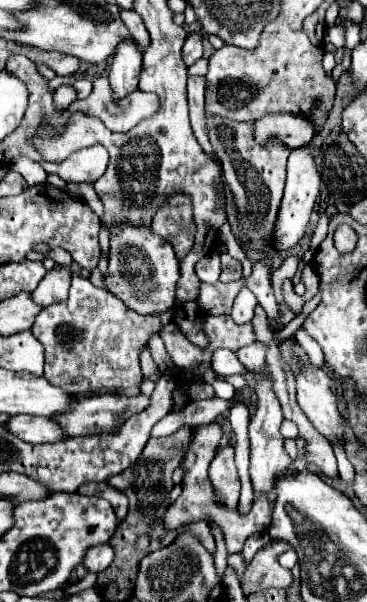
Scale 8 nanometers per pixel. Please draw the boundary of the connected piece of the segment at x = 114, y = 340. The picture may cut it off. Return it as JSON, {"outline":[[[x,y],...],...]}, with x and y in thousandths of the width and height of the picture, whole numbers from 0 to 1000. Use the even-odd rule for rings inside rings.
{"outline":[[[202,452],[191,495],[169,505],[114,512],[87,542],[87,555],[125,581],[120,628],[131,635],[169,641],[191,654],[283,654],[381,638],[381,578],[436,545],[441,538],[425,525],[365,522],[332,498],[262,478],[218,452]]]}

